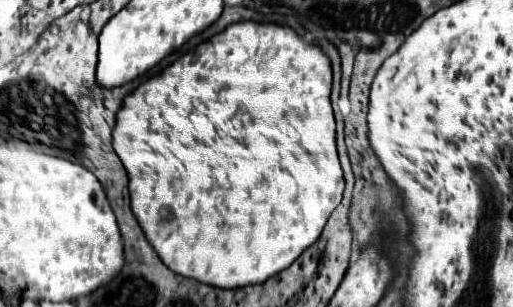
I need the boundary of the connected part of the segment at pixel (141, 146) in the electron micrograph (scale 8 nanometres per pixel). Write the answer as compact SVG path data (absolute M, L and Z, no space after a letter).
M253 21L229 25L229 29L225 29L223 33L215 35L211 41L195 49L195 61L191 55L193 51L185 53L163 73L139 85L133 93L125 97L123 107L119 109L117 123L113 129L113 149L119 155L129 175L131 211L137 217L147 241L151 243L159 259L177 275L219 289L239 289L247 285L259 285L275 277L283 269L287 269L305 249L309 249L321 237L331 213L343 199L345 179L337 157L335 119L329 101L331 65L319 47L303 43L301 37L289 27L273 23L253 23Z

